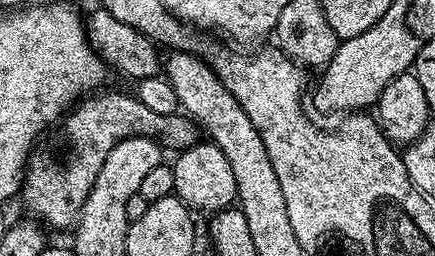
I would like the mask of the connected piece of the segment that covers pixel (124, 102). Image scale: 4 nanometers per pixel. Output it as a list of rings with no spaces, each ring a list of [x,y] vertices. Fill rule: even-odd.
[[[95,91],[79,100],[64,117],[66,128],[59,127],[58,136],[47,135],[35,144],[30,159],[26,161],[20,200],[26,203],[26,208],[30,211],[27,213],[31,217],[37,218],[51,229],[70,230],[77,225],[78,215],[96,182],[96,174],[100,174],[100,166],[104,166],[104,158],[108,158],[108,153],[115,148],[116,142],[124,142],[130,136],[146,136],[150,140],[157,140],[166,150],[191,148],[199,143],[199,125],[189,116],[156,114],[151,108],[144,106],[137,95],[106,91]]]

